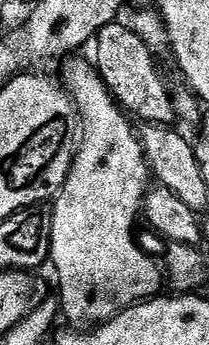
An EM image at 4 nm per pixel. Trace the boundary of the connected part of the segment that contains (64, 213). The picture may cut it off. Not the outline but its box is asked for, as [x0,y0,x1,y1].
[49,56,164,328]

